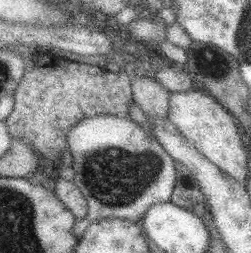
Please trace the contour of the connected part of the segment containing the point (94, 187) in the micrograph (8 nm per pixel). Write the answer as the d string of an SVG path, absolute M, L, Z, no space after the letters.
M94 115L70 130L70 150L74 156L74 179L90 202L90 213L79 220L74 232L85 236L87 228L99 219L125 218L140 222L143 215L154 204L170 200L177 177L176 160L163 148L163 145L151 137L140 124L127 115Z

